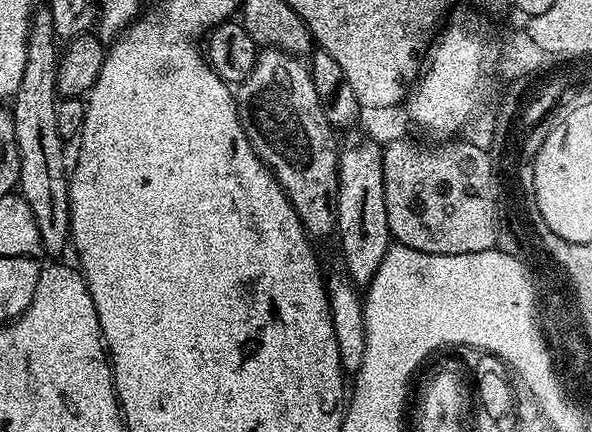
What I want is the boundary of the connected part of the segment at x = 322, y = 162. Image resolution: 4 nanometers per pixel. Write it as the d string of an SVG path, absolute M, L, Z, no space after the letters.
M261 47L256 53L256 61L250 70L250 74L247 78L240 81L234 95L236 97L236 109L240 111L240 121L244 127L246 138L250 142L250 146L256 151L260 161L271 170L272 175L276 177L277 182L282 186L282 190L288 196L288 201L294 206L294 210L302 222L304 231L312 238L328 235L331 237L336 231L336 199L338 198L338 166L336 165L336 157L338 155L338 140L332 137L334 129L328 123L326 114L322 114L322 102L318 102L318 93L314 91L314 82L312 81L312 73L309 65L303 59L286 54L277 48Z

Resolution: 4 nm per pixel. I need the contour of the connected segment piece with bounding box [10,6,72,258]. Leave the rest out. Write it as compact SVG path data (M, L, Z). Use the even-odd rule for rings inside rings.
M40 6L32 13L32 25L28 28L28 41L26 42L26 70L22 70L22 82L18 82L18 90L15 96L10 100L10 111L12 114L12 121L14 122L14 134L16 135L16 145L18 146L18 158L20 159L20 178L18 181L18 194L26 202L26 206L30 206L30 210L34 214L34 222L38 226L38 234L42 238L42 246L45 253L49 257L56 258L60 251L70 244L70 237L72 231L70 230L70 206L68 205L68 181L70 179L69 173L66 171L66 164L64 168L64 148L66 142L58 134L58 118L56 117L56 106L58 103L58 93L56 90L56 65L58 63L58 48L56 52L56 44L58 37L54 30L54 18L50 14L47 6Z

